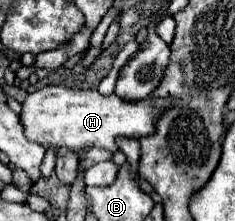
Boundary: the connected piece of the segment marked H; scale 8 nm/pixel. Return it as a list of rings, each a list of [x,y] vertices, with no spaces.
[[[45,86],[25,98],[21,104],[21,124],[29,142],[37,142],[45,150],[81,150],[87,146],[105,148],[109,152],[117,150],[115,138],[143,138],[155,132],[155,120],[159,114],[173,106],[175,100],[141,100],[125,102],[117,94],[101,96],[97,90],[73,90],[65,86]]]

